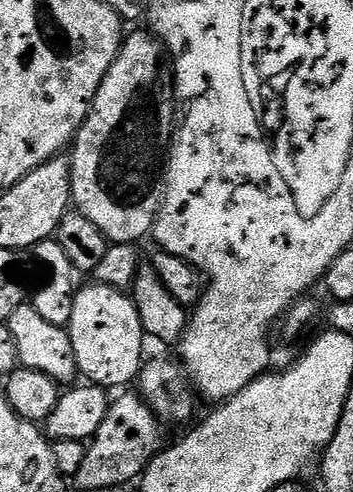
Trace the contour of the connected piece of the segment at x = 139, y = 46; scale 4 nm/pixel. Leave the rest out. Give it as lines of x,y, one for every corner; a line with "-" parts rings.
144,33
122,41
121,51
99,84
93,109
71,143
72,205
110,244
137,244
140,238
150,237
161,208
167,151
179,118
167,51
160,38

